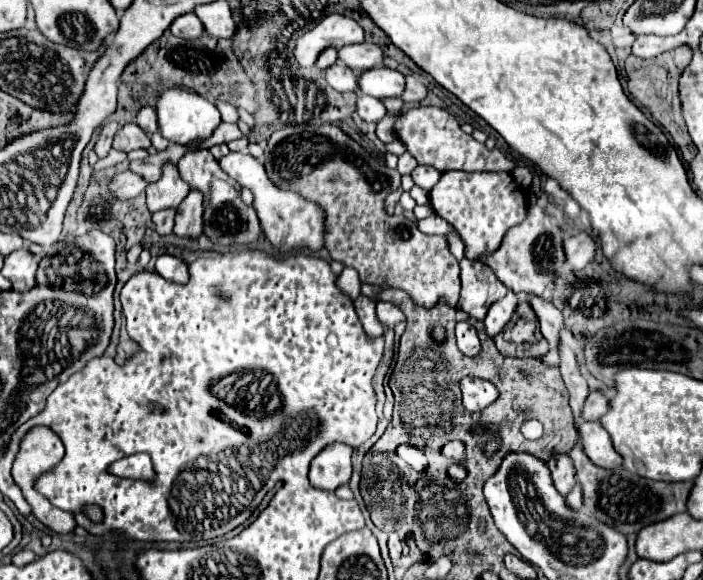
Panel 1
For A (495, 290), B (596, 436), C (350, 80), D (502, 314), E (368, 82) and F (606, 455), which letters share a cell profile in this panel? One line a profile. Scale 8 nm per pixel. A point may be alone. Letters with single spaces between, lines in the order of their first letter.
A
B F
C
D
E

